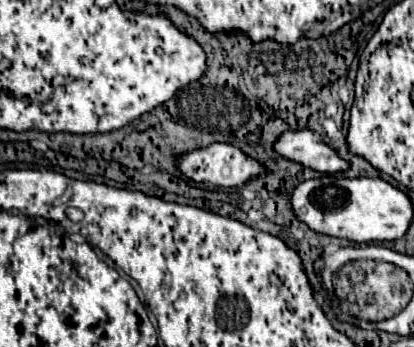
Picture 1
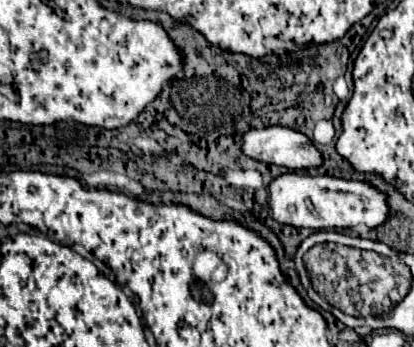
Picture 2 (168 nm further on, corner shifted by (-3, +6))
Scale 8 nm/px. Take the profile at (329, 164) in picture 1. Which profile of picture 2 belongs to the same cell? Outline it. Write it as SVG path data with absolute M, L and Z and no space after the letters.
M285 126L249 130L243 136L243 152L255 160L291 170L307 170L323 164L323 154L315 144L303 132Z

